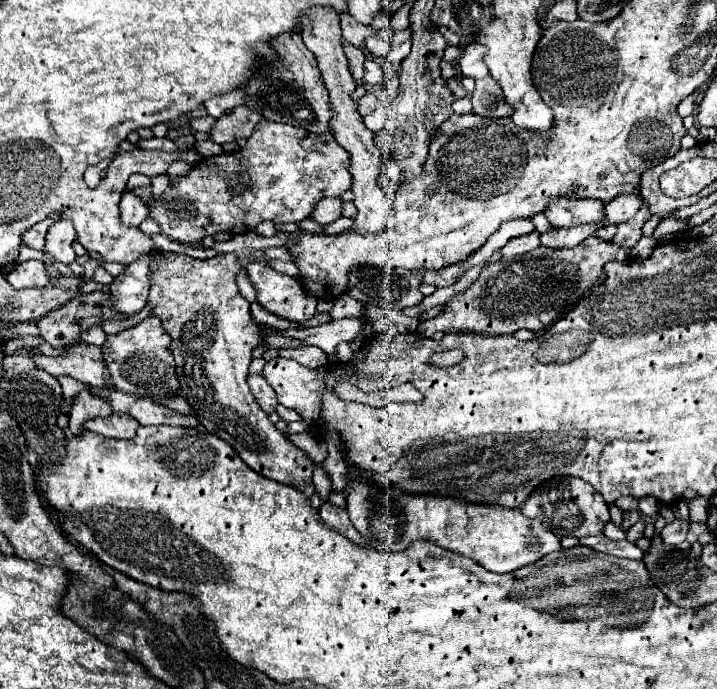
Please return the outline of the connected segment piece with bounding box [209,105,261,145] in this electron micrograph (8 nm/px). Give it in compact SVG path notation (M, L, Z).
M235 107L231 115L223 115L209 131L209 139L215 143L227 143L237 139L247 139L253 133L253 127L261 121L261 115L253 113L247 107Z

